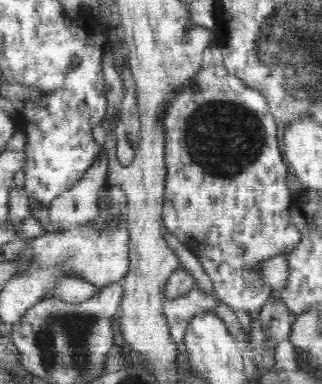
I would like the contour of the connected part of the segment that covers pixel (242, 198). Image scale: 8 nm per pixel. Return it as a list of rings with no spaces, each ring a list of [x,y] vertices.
[[[216,43],[210,45],[208,49],[204,50],[203,60],[199,72],[192,79],[199,88],[194,93],[190,86],[184,86],[178,90],[165,105],[164,115],[161,117],[161,122],[165,133],[165,164],[166,164],[166,181],[165,181],[165,203],[163,205],[163,225],[164,229],[177,237],[182,244],[184,244],[192,254],[194,254],[201,262],[207,275],[209,275],[213,282],[214,294],[219,301],[224,305],[228,305],[233,312],[240,311],[252,318],[252,322],[259,316],[259,312],[271,297],[274,291],[267,283],[263,283],[261,275],[257,273],[257,267],[263,260],[276,257],[278,255],[288,255],[296,245],[299,245],[302,237],[299,227],[292,223],[292,216],[295,213],[294,199],[295,193],[288,190],[288,168],[282,162],[282,155],[280,154],[280,147],[278,146],[278,129],[276,128],[276,121],[271,114],[267,99],[255,89],[249,88],[244,81],[239,77],[228,73],[223,62],[221,51]]]

